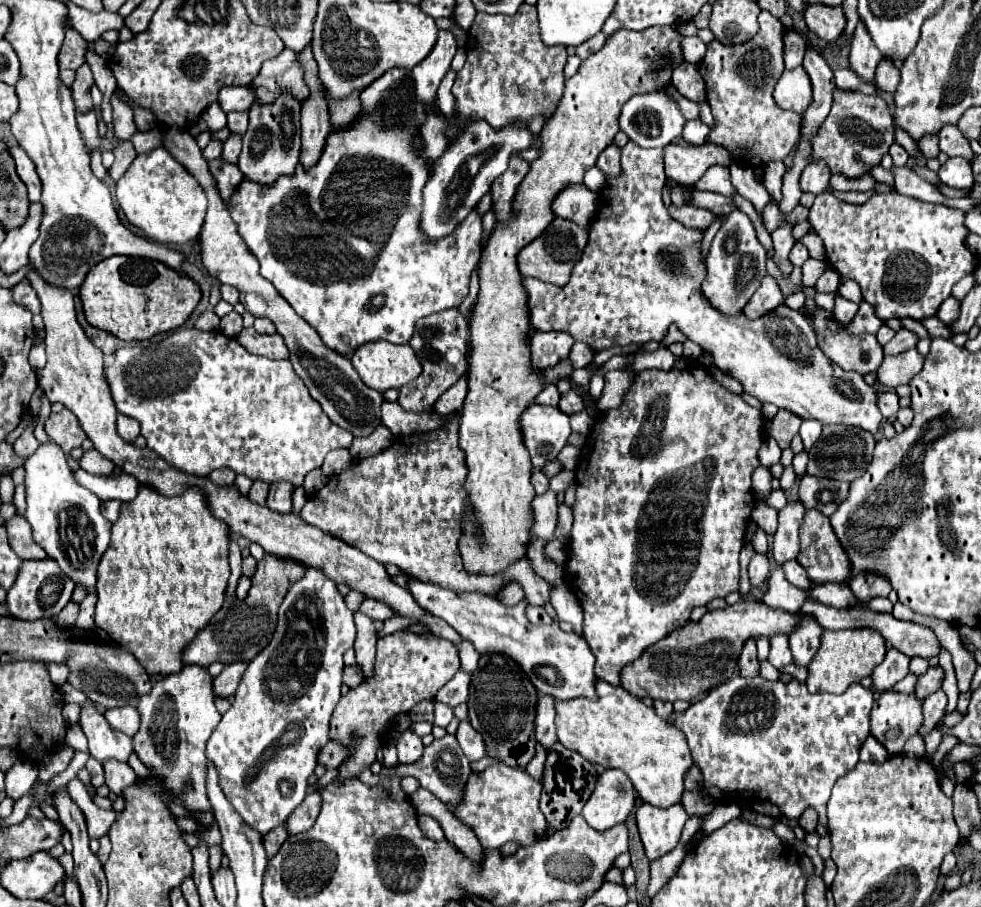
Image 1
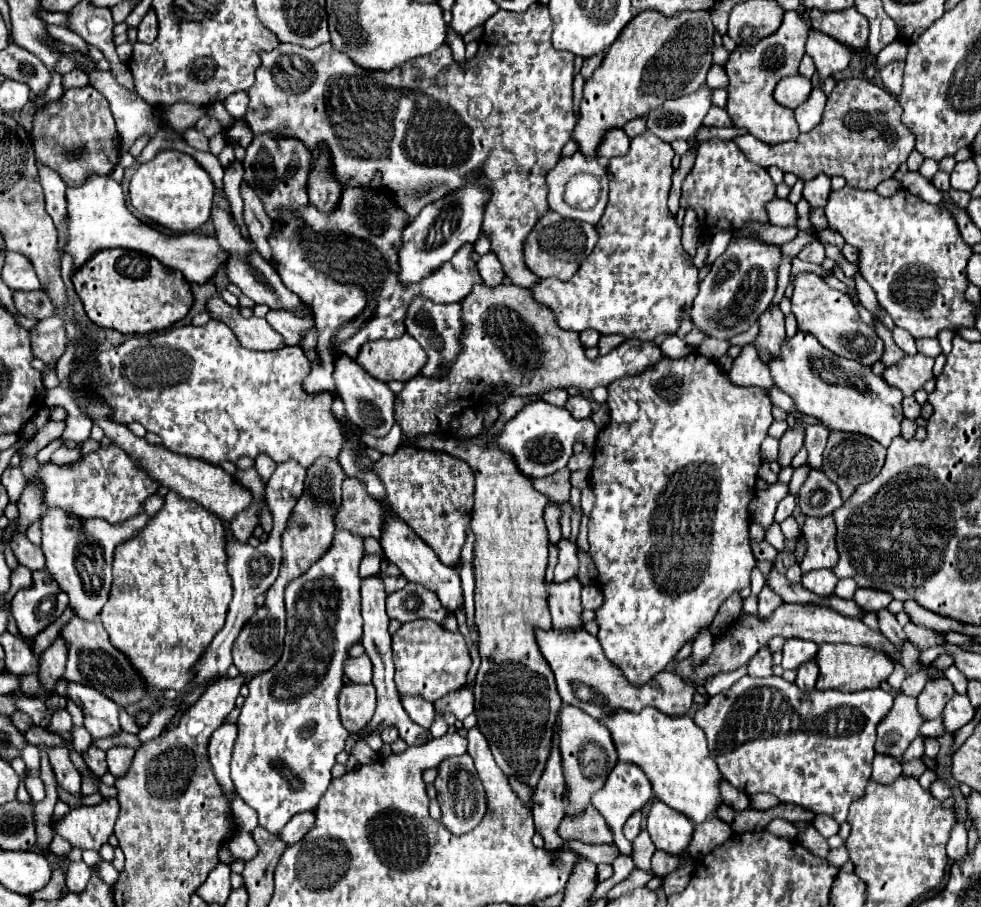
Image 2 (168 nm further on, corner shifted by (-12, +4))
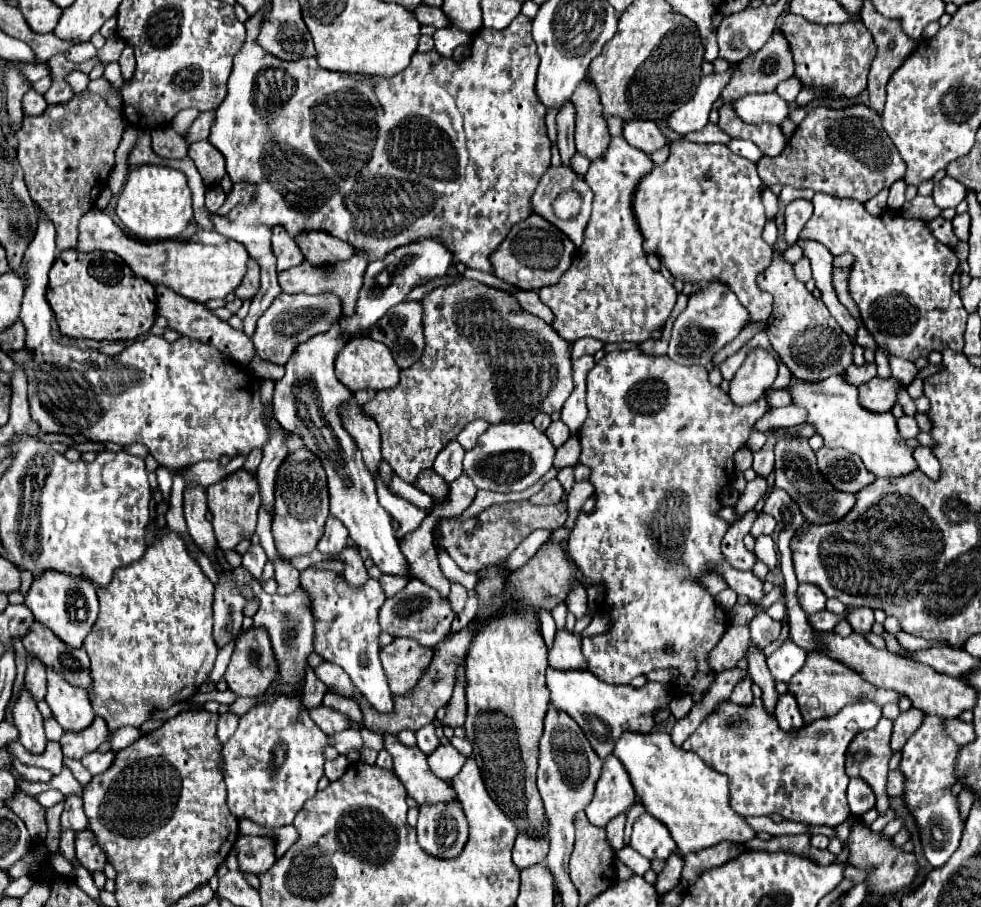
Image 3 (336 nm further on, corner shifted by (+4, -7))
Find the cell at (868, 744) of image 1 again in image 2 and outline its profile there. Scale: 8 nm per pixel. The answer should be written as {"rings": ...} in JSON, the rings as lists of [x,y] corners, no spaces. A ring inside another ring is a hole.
{"rings":[[[876,756],[872,762],[872,778],[878,784],[892,784],[902,774],[902,766],[898,760],[892,760],[890,756]]]}

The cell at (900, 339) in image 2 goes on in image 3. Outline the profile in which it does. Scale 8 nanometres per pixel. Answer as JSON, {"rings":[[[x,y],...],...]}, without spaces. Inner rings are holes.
{"rings":[[[890,355],[888,359],[890,359],[892,377],[900,379],[904,385],[910,385],[912,379],[914,379],[914,375],[916,375],[916,371],[918,371],[918,369],[914,367],[914,363],[908,361],[908,359],[900,359],[900,357],[896,357],[896,355]]]}

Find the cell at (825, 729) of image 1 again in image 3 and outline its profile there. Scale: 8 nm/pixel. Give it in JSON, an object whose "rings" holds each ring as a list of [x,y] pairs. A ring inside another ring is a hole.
{"rings":[[[754,699],[748,707],[738,707],[734,705],[732,701],[724,701],[712,715],[708,715],[708,719],[686,739],[686,743],[682,745],[686,751],[694,751],[708,767],[712,767],[714,771],[718,773],[724,773],[728,777],[728,783],[730,783],[730,807],[738,813],[738,815],[772,815],[772,813],[780,813],[784,819],[792,819],[792,821],[800,821],[804,825],[828,825],[828,827],[836,827],[840,823],[844,823],[846,819],[850,819],[850,811],[848,811],[848,801],[846,801],[846,787],[848,787],[848,781],[850,777],[846,775],[844,771],[844,763],[846,763],[846,749],[850,745],[850,741],[860,733],[860,731],[866,731],[866,729],[872,729],[876,727],[876,723],[880,721],[882,717],[882,709],[880,705],[876,703],[870,703],[870,701],[860,701],[860,703],[852,703],[852,705],[846,705],[844,709],[840,709],[836,715],[832,717],[824,717],[824,719],[816,719],[808,725],[804,725],[800,731],[780,731],[780,725],[776,723],[774,715],[764,711],[764,703],[762,699]]]}

